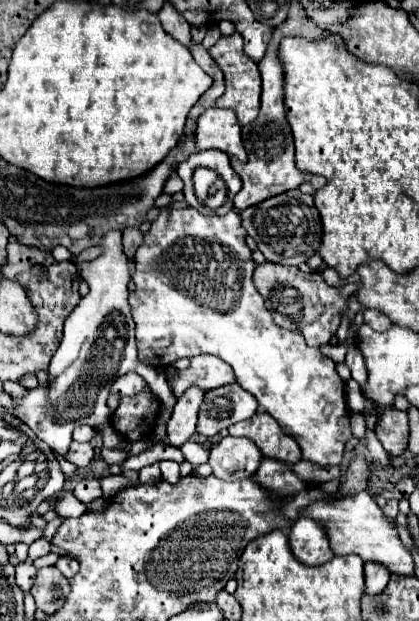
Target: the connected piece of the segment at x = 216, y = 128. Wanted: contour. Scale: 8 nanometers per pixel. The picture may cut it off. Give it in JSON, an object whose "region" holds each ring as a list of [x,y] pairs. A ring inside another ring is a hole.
{"region":[[[211,107],[197,119],[195,141],[199,149],[219,149],[227,155],[247,161],[247,153],[241,141],[241,127],[233,111]]]}

